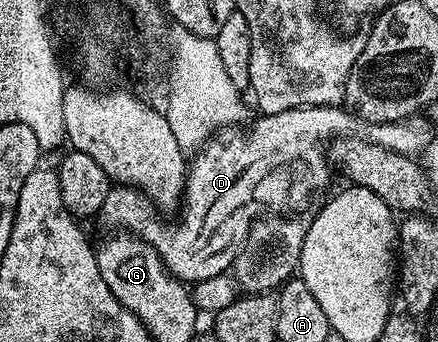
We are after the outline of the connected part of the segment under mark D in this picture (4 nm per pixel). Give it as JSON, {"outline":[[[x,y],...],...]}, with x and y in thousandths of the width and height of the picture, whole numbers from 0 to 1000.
{"outline":[[[685,310],[678,322],[658,322],[655,327],[628,327],[626,333],[596,333],[578,357],[578,371],[571,380],[557,380],[557,365],[534,363],[514,371],[509,380],[493,383],[486,401],[475,406],[447,442],[450,450],[438,453],[436,471],[427,485],[427,506],[422,512],[422,561],[418,588],[409,605],[413,640],[406,643],[397,661],[384,661],[377,649],[365,649],[358,640],[363,626],[361,605],[349,599],[347,585],[329,567],[322,556],[308,553],[304,544],[279,544],[274,538],[260,541],[244,561],[244,585],[235,585],[231,599],[231,620],[226,629],[228,646],[235,643],[244,658],[258,661],[249,667],[313,667],[304,661],[331,661],[326,693],[333,708],[345,708],[349,722],[368,743],[368,757],[374,760],[377,778],[393,795],[402,813],[411,813],[425,830],[443,830],[454,822],[473,819],[475,810],[500,807],[516,798],[530,781],[534,760],[541,757],[541,743],[559,719],[559,705],[568,687],[568,673],[575,667],[580,649],[598,632],[642,632],[653,620],[687,620],[696,599],[705,591],[705,576],[712,573],[721,556],[733,556],[751,532],[751,491],[756,494],[753,453],[747,447],[747,430],[772,398],[788,398],[806,380],[808,348],[801,342],[799,325],[788,316],[772,316],[767,310]]]}

